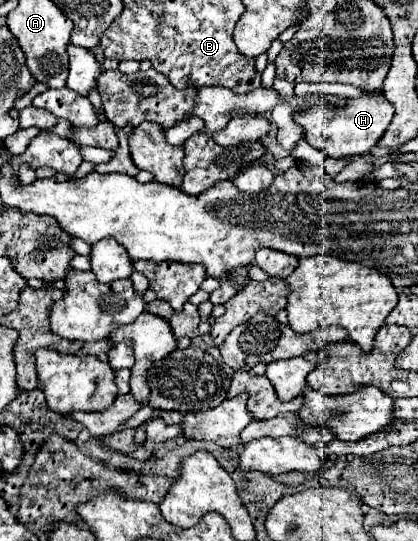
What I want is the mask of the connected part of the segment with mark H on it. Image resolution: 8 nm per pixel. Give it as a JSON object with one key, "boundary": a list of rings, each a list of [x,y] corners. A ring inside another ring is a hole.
{"boundary":[[[362,90],[364,94],[360,98],[346,100],[344,108],[332,108],[326,104],[316,104],[316,108],[294,112],[292,120],[306,128],[306,142],[310,146],[322,150],[330,158],[350,158],[350,156],[362,156],[370,152],[372,146],[378,144],[380,136],[386,132],[386,128],[394,116],[394,106],[386,100],[382,90]],[[336,118],[336,124],[332,120]]]}

